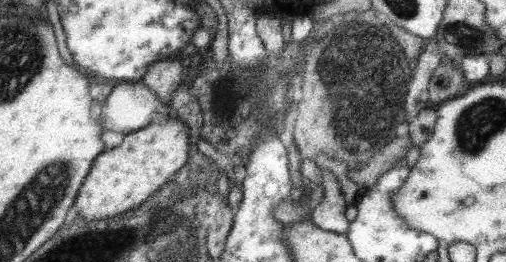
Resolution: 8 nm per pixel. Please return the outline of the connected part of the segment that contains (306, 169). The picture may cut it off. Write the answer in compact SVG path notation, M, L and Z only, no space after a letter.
M308 158L300 163L300 172L308 184L314 182L323 187L322 200L310 214L313 225L323 231L346 235L349 222L344 212L348 198L341 193L340 185L334 175L327 169L318 167Z

